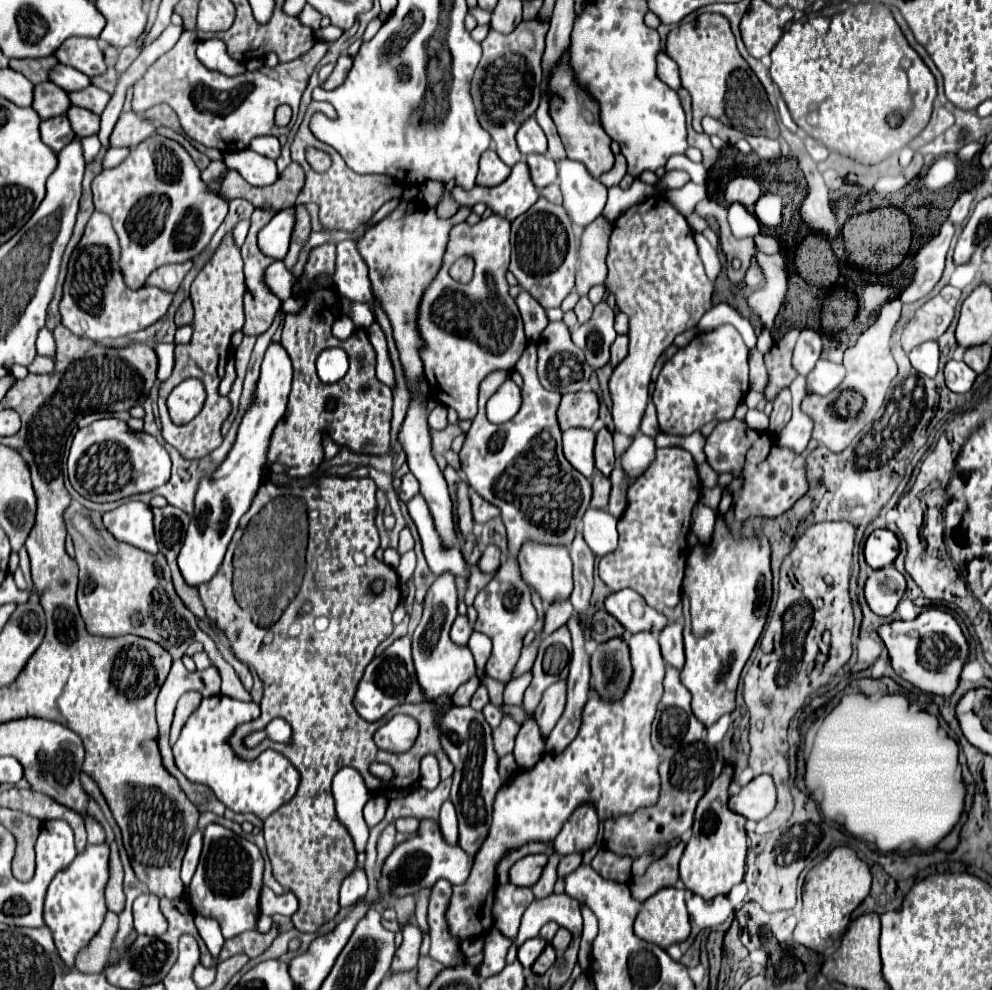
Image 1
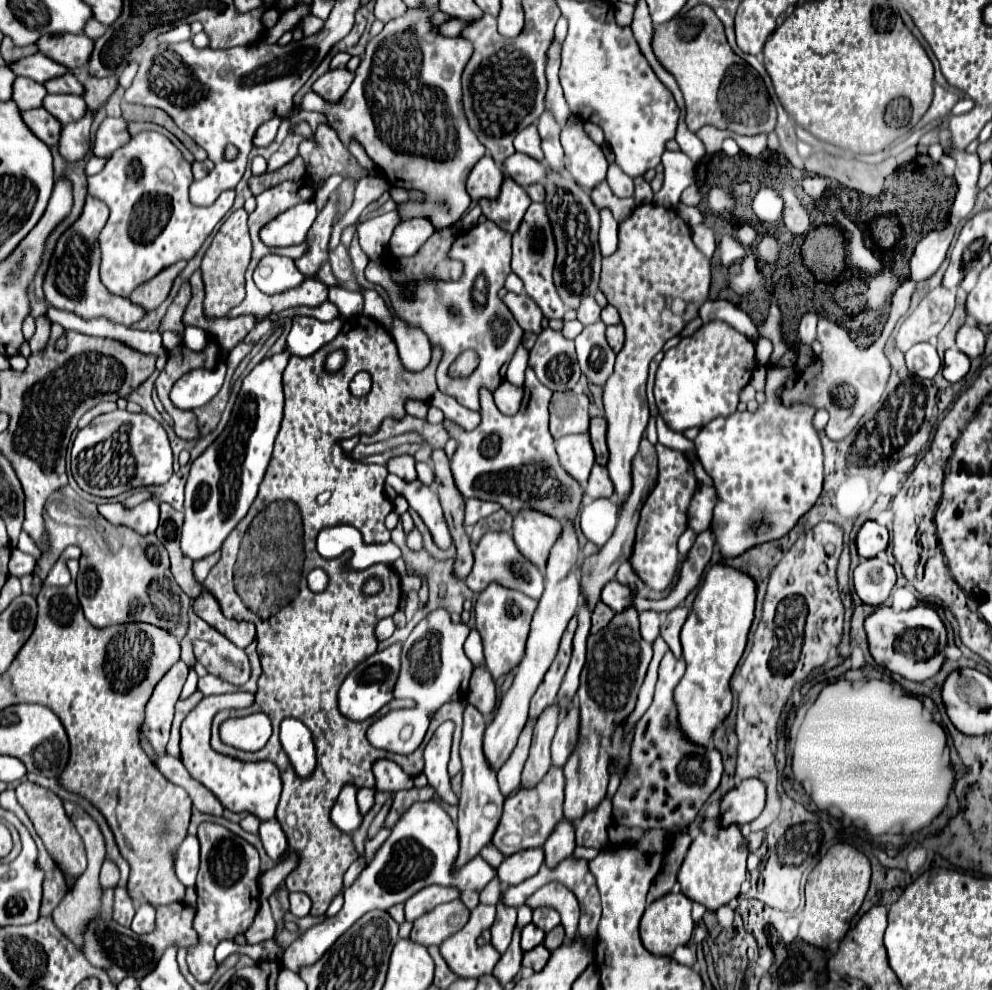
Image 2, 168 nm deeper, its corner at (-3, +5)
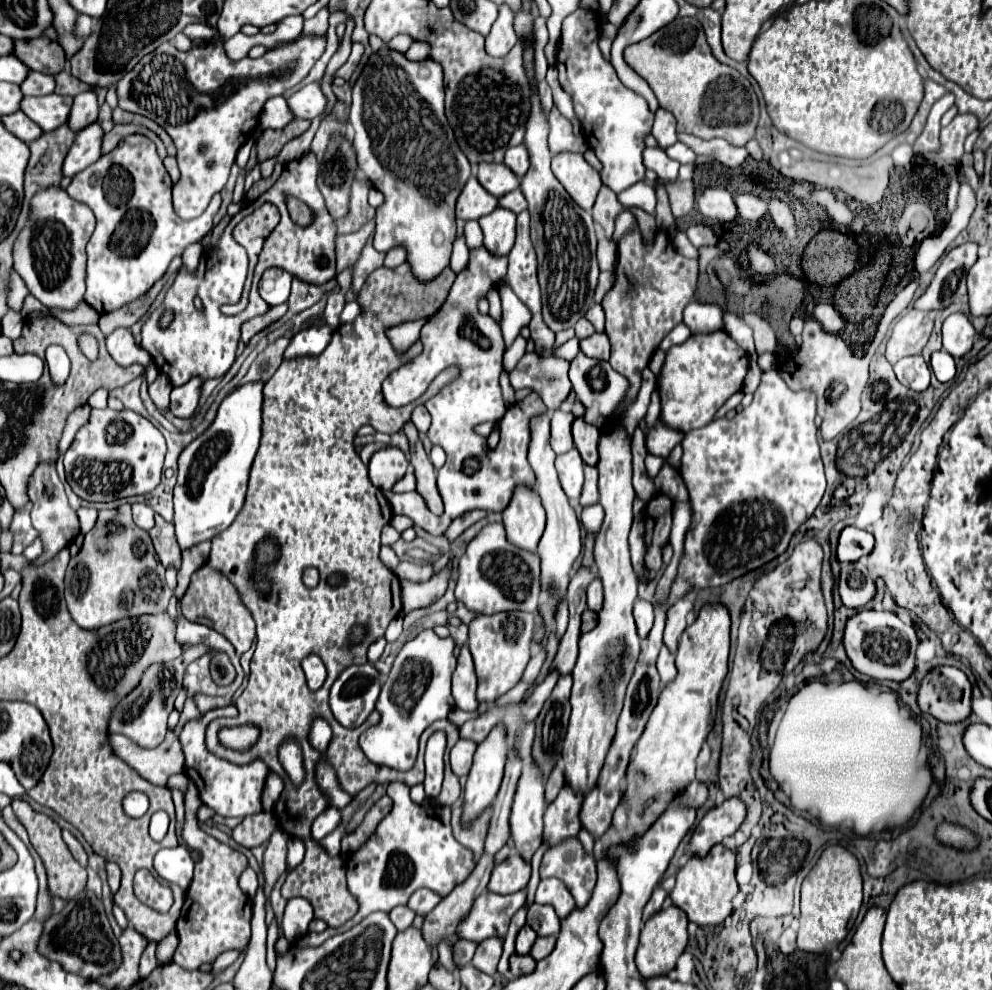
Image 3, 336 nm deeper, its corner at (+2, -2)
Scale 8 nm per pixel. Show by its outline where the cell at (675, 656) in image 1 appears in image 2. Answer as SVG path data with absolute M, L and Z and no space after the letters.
M678 606L674 610L668 612L662 628L660 628L660 636L664 638L664 642L670 646L672 654L676 658L682 658L682 646L680 646L680 628L686 622L688 610L684 606Z

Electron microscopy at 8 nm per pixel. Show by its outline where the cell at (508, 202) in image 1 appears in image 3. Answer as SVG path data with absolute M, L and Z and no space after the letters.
M495 209L479 219L483 229L483 247L491 255L507 255L515 241L515 215L507 209Z

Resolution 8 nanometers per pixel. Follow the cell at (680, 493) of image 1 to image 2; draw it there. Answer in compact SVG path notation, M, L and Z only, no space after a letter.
M656 444L656 452L658 452L656 486L640 510L636 540L634 540L634 548L628 560L632 564L632 570L640 576L640 580L648 588L656 592L666 592L674 586L674 580L678 574L680 554L678 554L676 544L678 544L680 534L688 526L688 508L690 508L694 492L698 490L698 480L684 452L666 448L662 444Z

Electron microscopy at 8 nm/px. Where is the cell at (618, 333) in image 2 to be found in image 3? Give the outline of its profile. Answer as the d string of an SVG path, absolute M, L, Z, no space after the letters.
M595 333L587 339L579 341L581 353L585 353L587 357L595 357L595 359L609 359L609 339L605 333Z

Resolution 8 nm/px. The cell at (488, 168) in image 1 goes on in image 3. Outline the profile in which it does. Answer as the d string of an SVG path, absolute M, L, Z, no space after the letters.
M471 175L457 201L457 217L463 221L481 219L483 215L489 215L493 209L497 209L497 199L491 197L491 193L487 193L479 185L479 181L475 181L475 175Z

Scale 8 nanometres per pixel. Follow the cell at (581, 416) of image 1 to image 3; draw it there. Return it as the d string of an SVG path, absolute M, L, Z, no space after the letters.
M557 409L551 417L551 447L557 455L563 455L573 449L571 421L575 421L573 413L567 413L561 409Z

